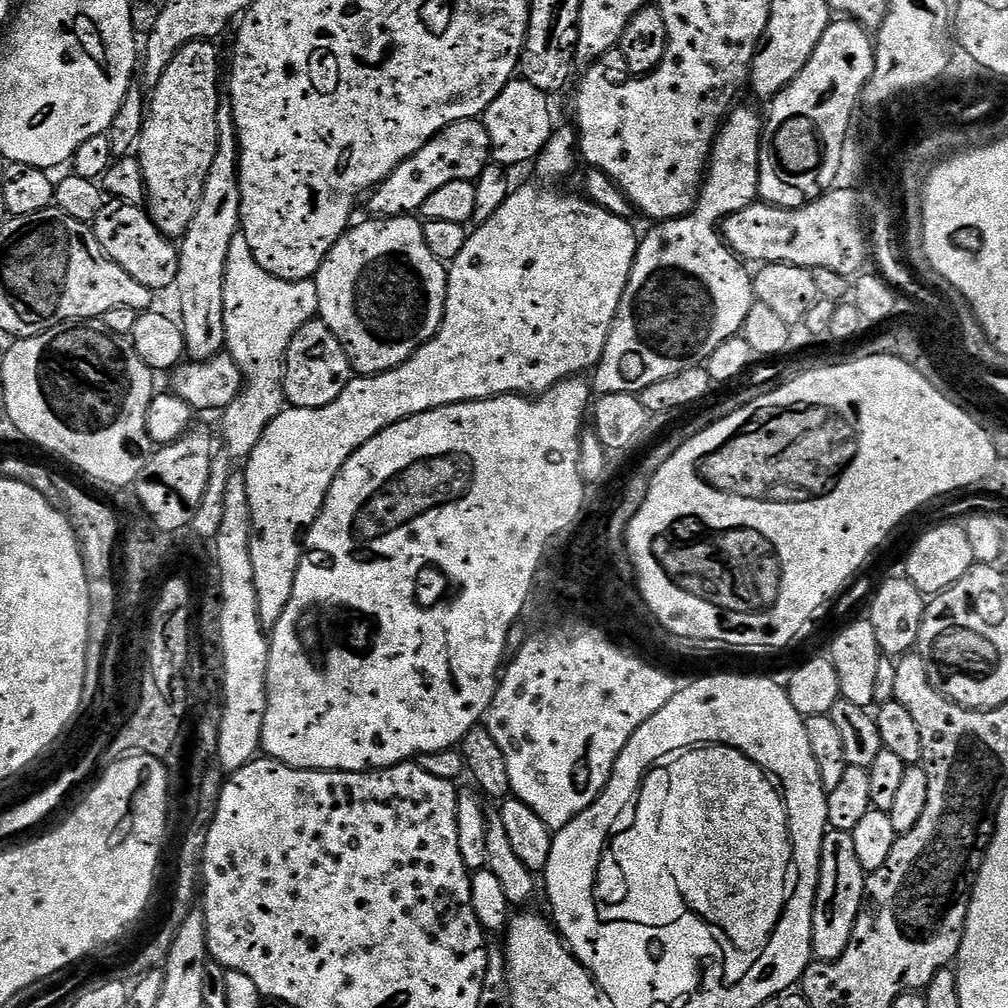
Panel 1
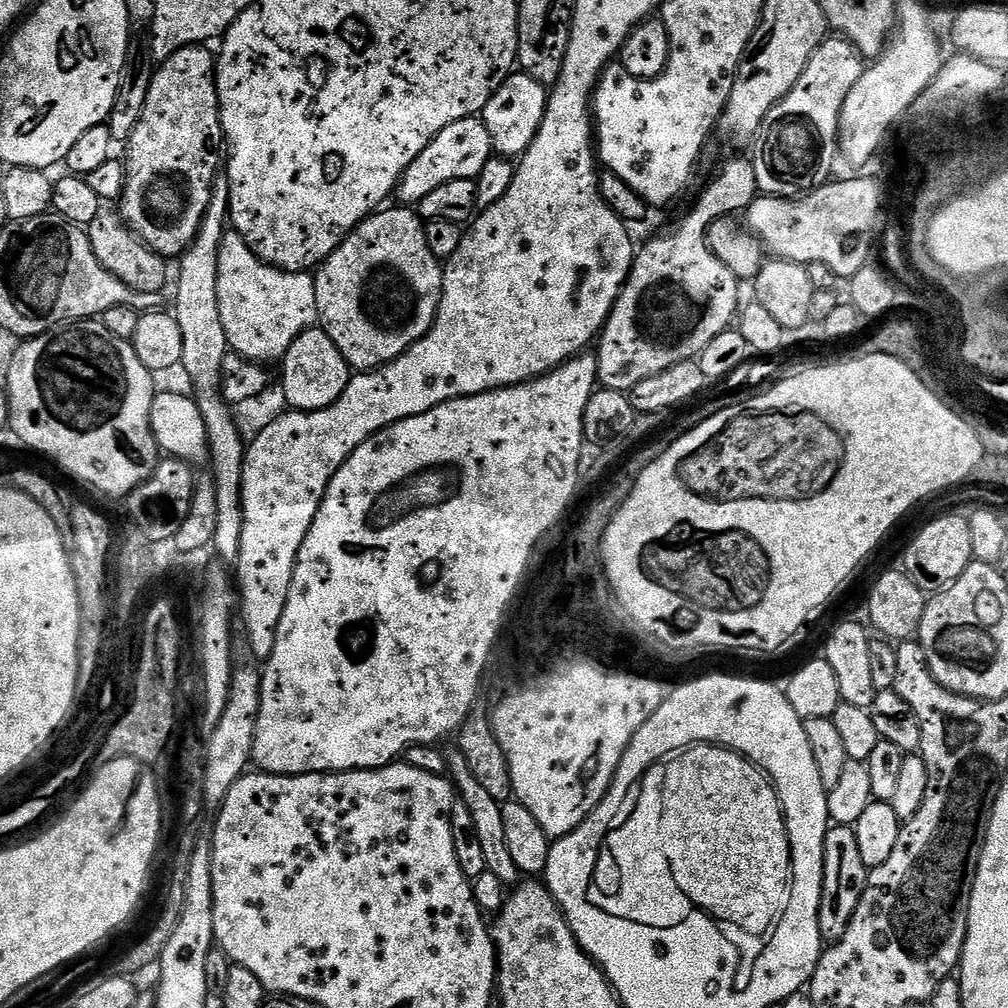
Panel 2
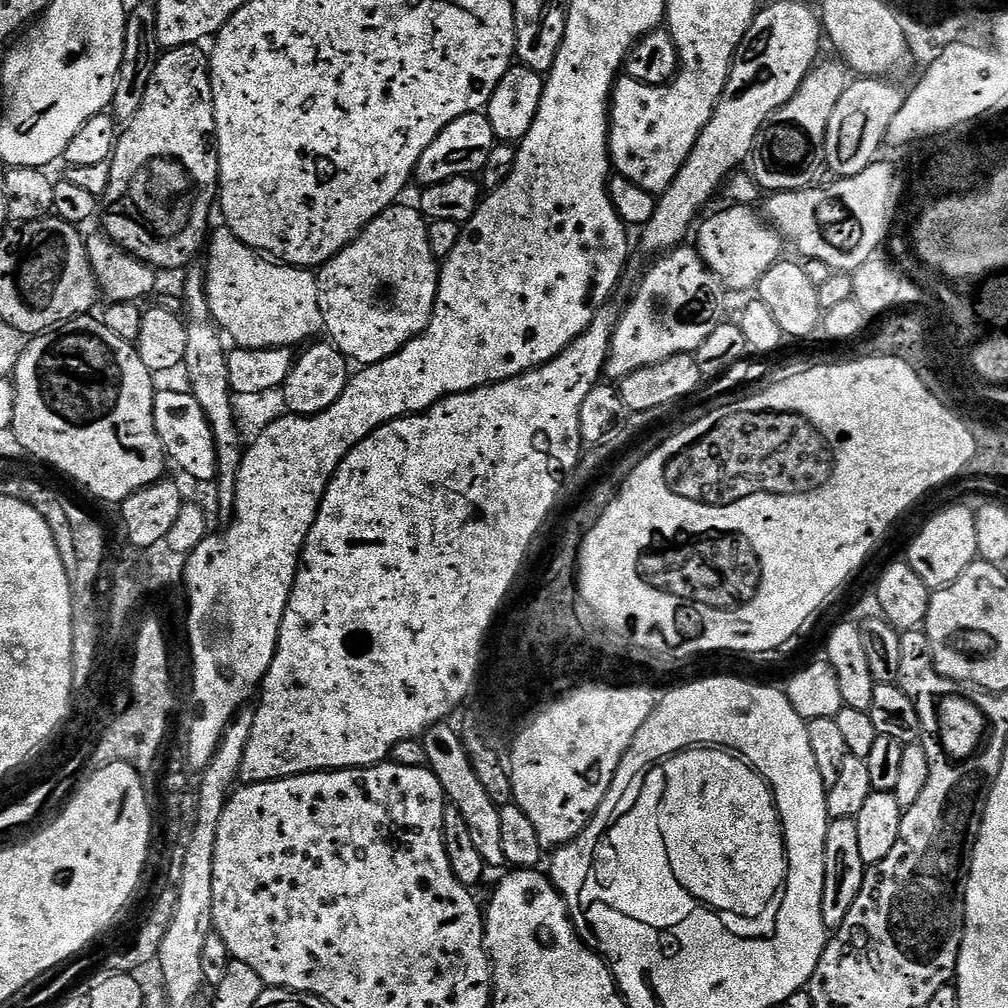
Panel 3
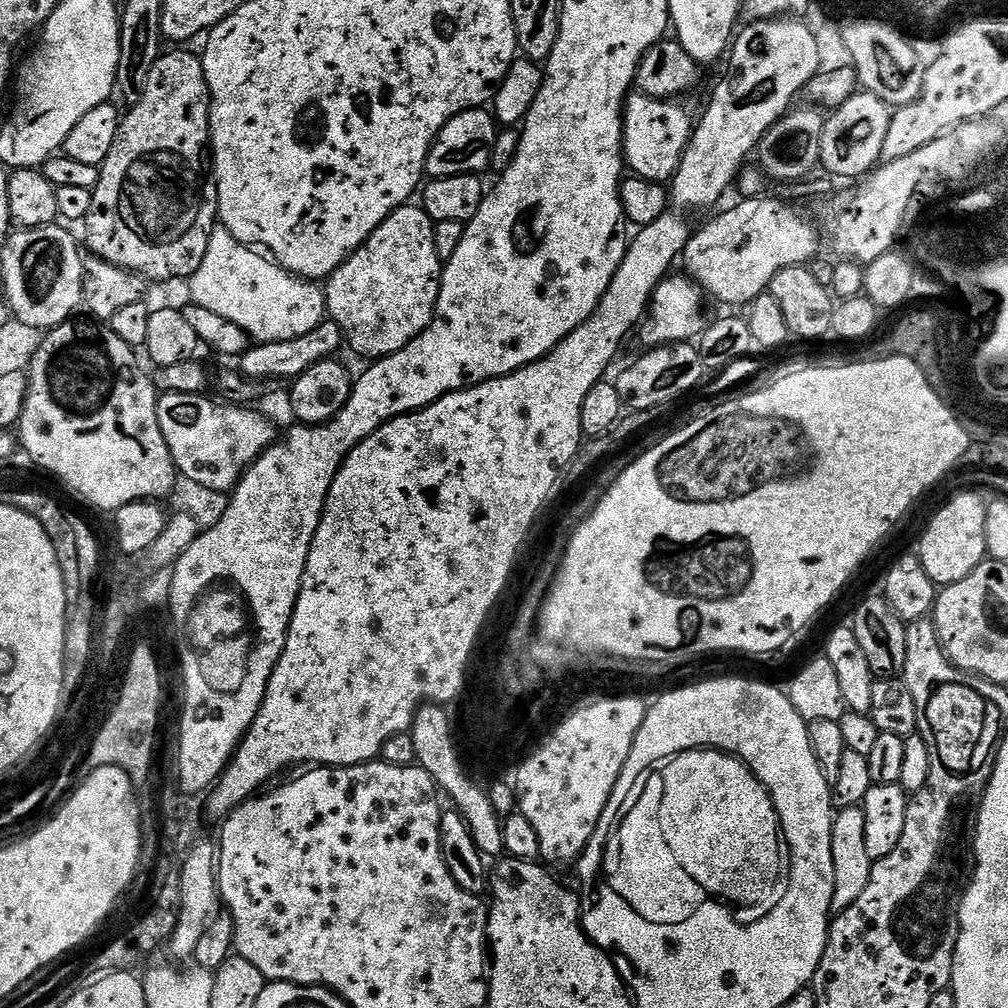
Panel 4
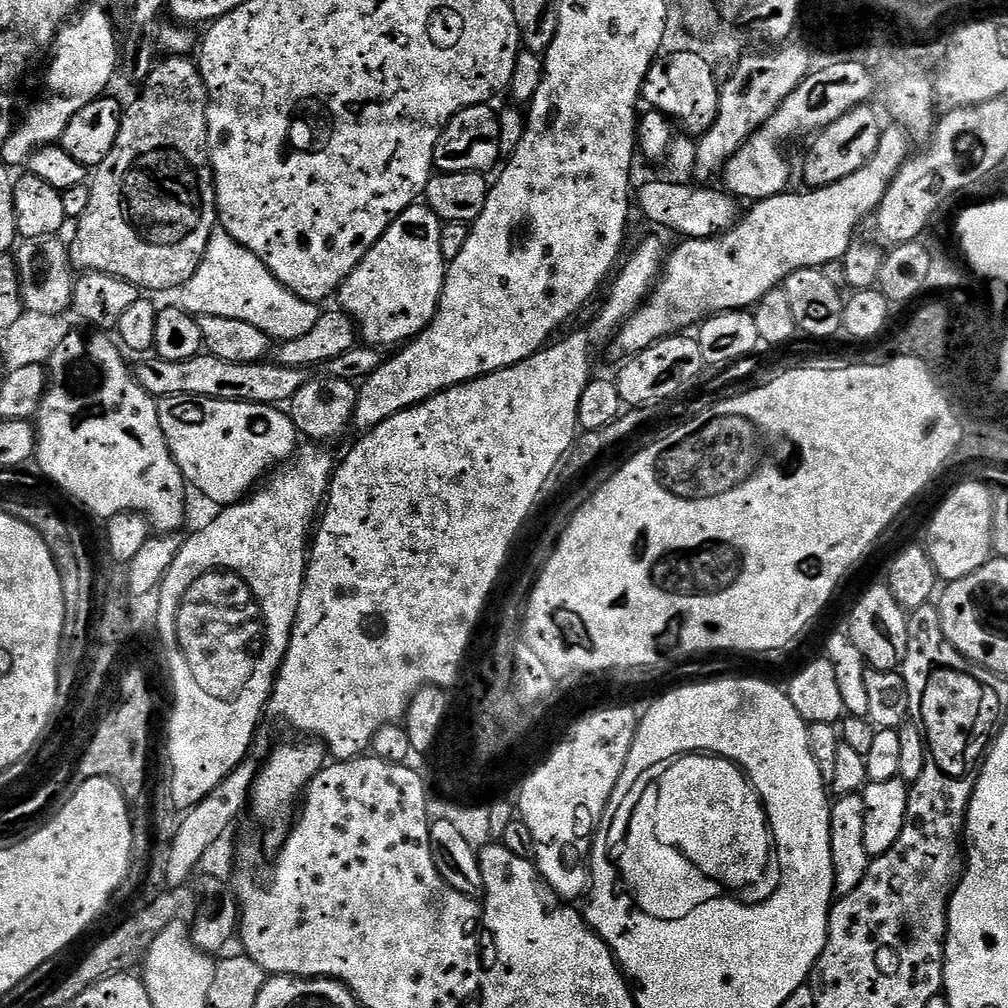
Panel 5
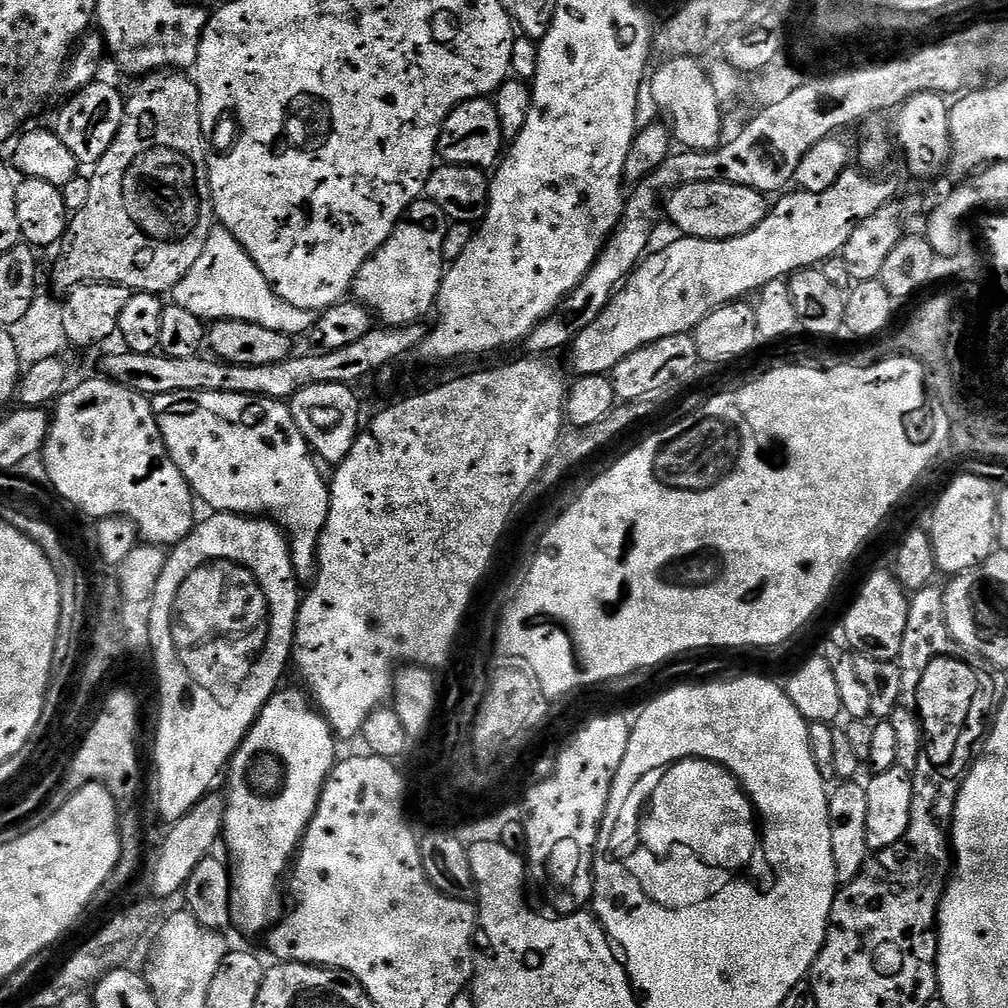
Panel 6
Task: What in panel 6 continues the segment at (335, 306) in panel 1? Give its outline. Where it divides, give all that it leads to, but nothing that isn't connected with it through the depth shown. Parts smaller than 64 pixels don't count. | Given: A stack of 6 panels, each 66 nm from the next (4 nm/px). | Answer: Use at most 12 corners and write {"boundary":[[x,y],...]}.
{"boundary":[[416,200],[362,266],[354,296],[381,325],[433,315],[447,214]]}

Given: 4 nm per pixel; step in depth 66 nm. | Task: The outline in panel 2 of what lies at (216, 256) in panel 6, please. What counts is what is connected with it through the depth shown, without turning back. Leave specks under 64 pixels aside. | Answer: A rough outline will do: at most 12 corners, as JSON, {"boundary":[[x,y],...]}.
{"boundary":[[218,250],[231,351],[265,366],[317,323],[316,277]]}

